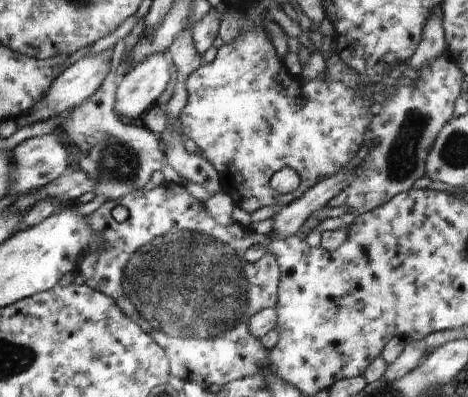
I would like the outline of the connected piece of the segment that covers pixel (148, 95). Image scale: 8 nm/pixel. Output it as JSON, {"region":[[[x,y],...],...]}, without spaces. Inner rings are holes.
{"region":[[[168,52],[149,55],[134,65],[118,80],[114,111],[118,117],[138,119],[153,106],[164,93],[170,75],[173,73],[172,60]]]}

